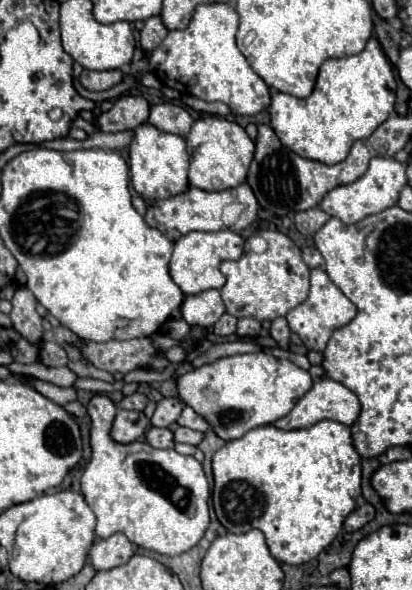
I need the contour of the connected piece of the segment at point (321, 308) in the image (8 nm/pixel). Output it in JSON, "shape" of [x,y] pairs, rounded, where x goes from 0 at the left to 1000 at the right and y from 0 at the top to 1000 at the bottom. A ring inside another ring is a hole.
{"shape":[[[765,454],[755,458],[755,492],[750,492],[750,502],[740,512],[731,512],[726,519],[716,519],[711,525],[697,529],[697,546],[701,546],[701,556],[726,566],[726,573],[735,576],[735,583],[750,590],[750,593],[769,593],[769,597],[784,597],[803,566],[847,549],[867,532],[867,522],[862,515],[803,478],[803,471],[794,468],[789,458],[779,454]]]}

